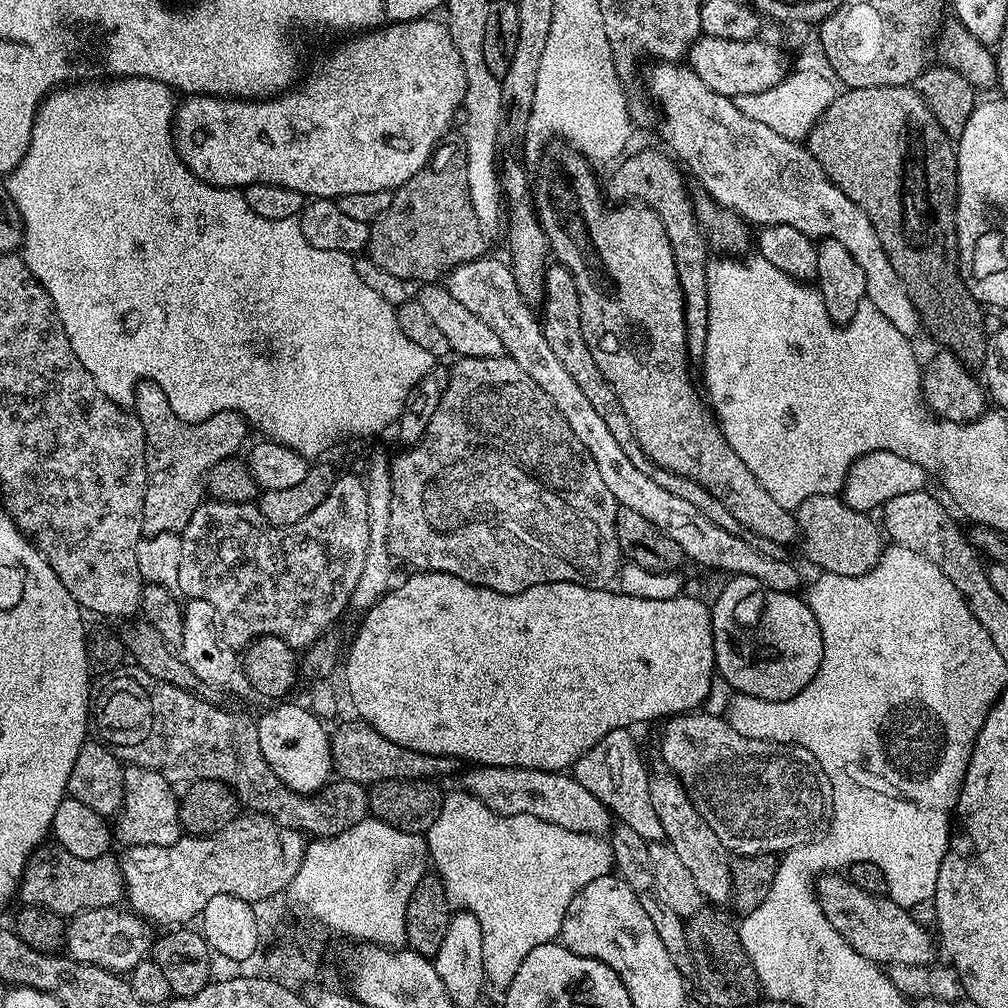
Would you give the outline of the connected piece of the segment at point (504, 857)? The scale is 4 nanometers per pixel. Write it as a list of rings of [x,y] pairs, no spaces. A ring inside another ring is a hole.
[[[463,790],[447,793],[444,807],[440,809],[438,818],[429,826],[426,833],[428,848],[432,851],[432,860],[436,863],[435,871],[442,874],[444,889],[448,895],[448,903],[452,906],[459,906],[463,911],[472,912],[474,918],[478,918],[478,926],[482,926],[482,958],[484,959],[484,979],[489,985],[492,984],[499,990],[505,990],[518,973],[522,960],[526,958],[530,950],[544,943],[555,941],[562,930],[564,916],[568,913],[568,907],[573,898],[594,878],[602,878],[613,871],[614,861],[612,859],[612,846],[607,839],[591,832],[571,832],[562,826],[554,826],[550,822],[542,822],[542,818],[533,816],[498,816],[490,809],[485,808],[475,796]]]

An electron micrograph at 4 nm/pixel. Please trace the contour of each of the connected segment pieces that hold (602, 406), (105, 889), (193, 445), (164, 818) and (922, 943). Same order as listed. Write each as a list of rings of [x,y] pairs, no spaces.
[[[552,262],[547,265],[544,274],[542,307],[544,307],[542,327],[546,342],[550,342],[550,350],[554,350],[558,362],[562,362],[562,366],[566,366],[570,378],[574,378],[574,382],[578,382],[578,387],[582,389],[582,394],[586,394],[590,406],[594,406],[594,410],[598,410],[602,422],[606,422],[606,427],[610,429],[610,434],[614,434],[618,446],[622,446],[622,450],[626,450],[626,454],[634,463],[643,465],[646,457],[632,436],[630,422],[626,418],[614,390],[604,380],[602,370],[598,370],[598,366],[594,362],[594,354],[590,354],[590,350],[586,346],[586,338],[582,338],[578,286],[574,286],[574,278],[570,274],[570,270],[566,270],[561,264]]]
[[[45,842],[32,851],[18,889],[21,905],[38,904],[65,918],[86,910],[119,905],[124,895],[124,875],[120,872],[120,861],[115,855],[99,856],[93,860],[74,858],[70,850],[55,842]]]
[[[142,380],[136,386],[136,399],[134,401],[134,411],[138,419],[142,422],[142,430],[146,438],[146,470],[148,471],[148,485],[146,486],[146,494],[144,495],[144,530],[149,536],[154,534],[162,534],[163,532],[175,532],[177,534],[183,532],[186,525],[190,522],[190,518],[194,514],[194,510],[205,499],[206,496],[206,477],[208,471],[218,462],[235,457],[236,452],[244,444],[244,439],[250,433],[250,425],[244,417],[239,416],[237,412],[215,412],[210,418],[206,418],[201,424],[191,424],[182,418],[178,418],[178,414],[174,414],[174,410],[170,410],[170,402],[166,398],[166,394],[162,394],[162,390],[153,384],[151,380]]]
[[[137,764],[124,769],[124,801],[114,820],[114,836],[124,846],[170,846],[182,835],[177,789],[162,774]]]
[[[844,874],[821,875],[815,881],[814,887],[830,926],[834,926],[834,930],[838,930],[838,934],[842,934],[842,938],[846,938],[846,942],[854,946],[858,954],[862,954],[862,958],[881,966],[928,966],[933,963],[931,960],[935,958],[937,948],[933,933],[918,926],[918,922],[914,922],[911,911],[905,905],[895,904],[887,895],[875,896],[866,894],[866,890],[858,890],[858,886],[854,886],[854,882]]]

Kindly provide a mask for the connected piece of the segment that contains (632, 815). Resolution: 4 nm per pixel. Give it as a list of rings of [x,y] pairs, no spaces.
[[[626,728],[610,730],[606,738],[602,738],[582,758],[578,758],[574,765],[576,781],[598,802],[602,802],[621,823],[635,830],[643,840],[660,842],[664,840],[662,822],[658,822],[658,814],[654,810],[654,802],[650,802],[650,771],[644,766],[640,757],[640,748],[636,745],[633,733]]]

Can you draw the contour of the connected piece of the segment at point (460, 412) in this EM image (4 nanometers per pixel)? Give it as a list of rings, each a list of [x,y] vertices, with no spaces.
[[[508,355],[491,356],[490,358],[459,357],[455,361],[456,372],[448,377],[446,394],[438,402],[430,422],[426,426],[424,439],[405,447],[390,460],[392,470],[392,509],[390,510],[390,526],[388,527],[388,553],[393,561],[409,564],[409,569],[422,572],[441,572],[454,574],[454,578],[462,578],[471,584],[489,588],[502,594],[518,594],[522,590],[530,590],[530,586],[549,584],[550,582],[574,582],[587,588],[602,588],[617,579],[622,563],[622,553],[618,546],[616,533],[617,503],[614,494],[610,494],[606,482],[602,482],[602,474],[598,474],[598,466],[594,466],[594,458],[574,438],[574,430],[562,418],[562,414],[546,398],[542,386],[518,366]]]

